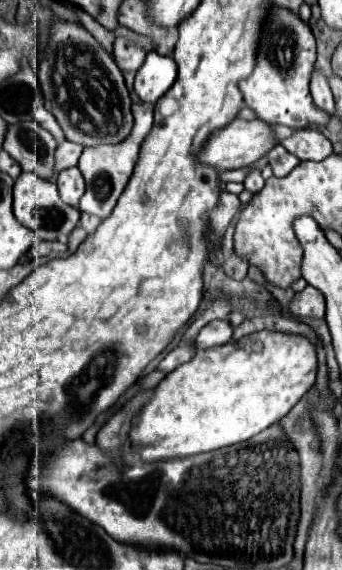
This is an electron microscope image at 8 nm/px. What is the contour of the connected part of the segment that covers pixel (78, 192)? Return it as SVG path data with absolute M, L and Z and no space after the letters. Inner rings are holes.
M69 167L69 169L63 169L57 177L57 187L59 187L59 195L65 203L69 205L75 205L79 203L81 195L85 193L85 179L79 171L79 167Z

